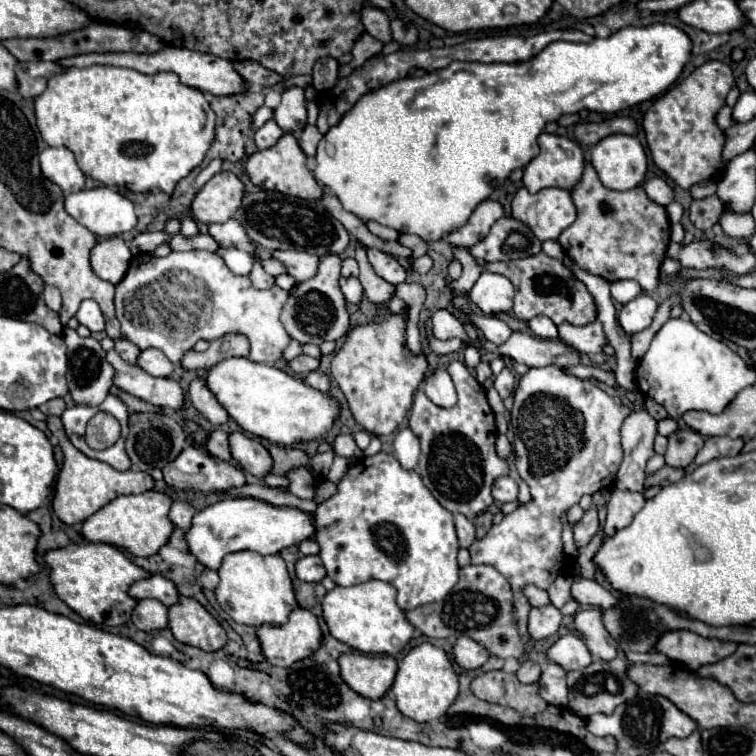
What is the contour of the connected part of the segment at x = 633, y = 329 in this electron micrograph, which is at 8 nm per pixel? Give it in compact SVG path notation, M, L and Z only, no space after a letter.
M641 293L621 309L619 325L627 335L639 333L651 325L655 311L657 311L657 301L651 299L647 293Z

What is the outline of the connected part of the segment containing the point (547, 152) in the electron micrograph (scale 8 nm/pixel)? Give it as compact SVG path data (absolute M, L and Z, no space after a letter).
M551 133L539 135L539 147L541 147L541 153L525 167L525 175L523 175L523 183L529 189L529 193L537 193L545 187L559 187L559 189L571 191L583 175L585 151L575 141L571 141L567 137L551 135Z

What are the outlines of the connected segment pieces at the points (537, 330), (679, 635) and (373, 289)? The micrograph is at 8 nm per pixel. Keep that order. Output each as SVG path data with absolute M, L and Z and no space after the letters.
M537 315L537 317L529 319L527 325L533 331L533 335L537 335L541 339L557 339L557 325L545 315Z
M667 631L659 637L655 651L667 655L671 661L679 661L689 669L699 669L701 665L717 663L723 657L731 655L737 649L737 643L705 639L691 631Z
M357 245L357 249L355 249L355 259L357 259L359 269L361 269L359 281L361 281L367 297L371 301L375 301L375 303L385 303L387 299L391 299L393 297L393 291L395 291L395 285L389 285L385 279L381 279L373 271L371 263L367 261L367 253L365 253L365 249L361 245Z

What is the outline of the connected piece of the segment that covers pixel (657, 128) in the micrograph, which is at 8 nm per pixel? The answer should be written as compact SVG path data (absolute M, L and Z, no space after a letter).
M707 61L693 75L681 79L665 95L661 95L643 117L647 145L655 165L665 171L677 185L693 187L705 179L719 179L725 171L721 149L725 135L715 123L717 111L725 105L729 89L735 85L731 69L721 61Z

